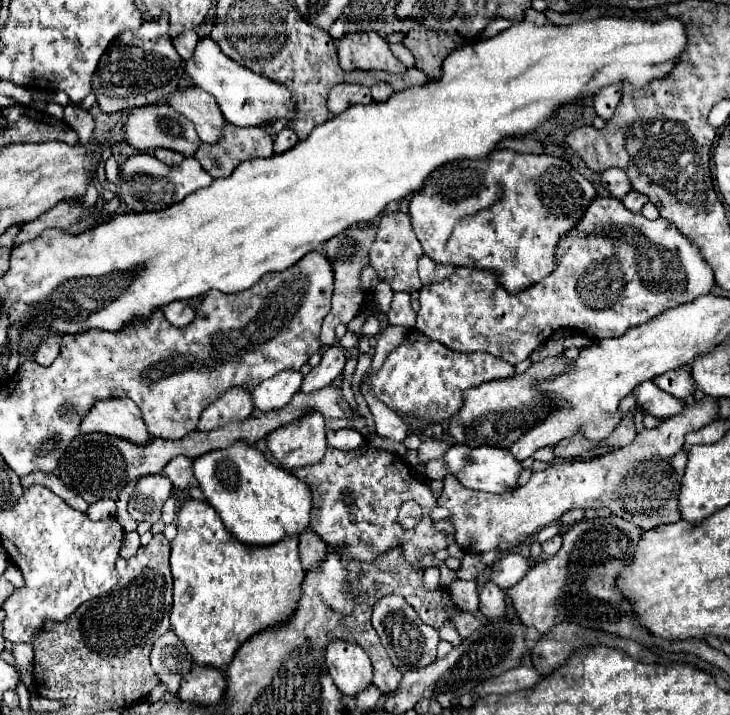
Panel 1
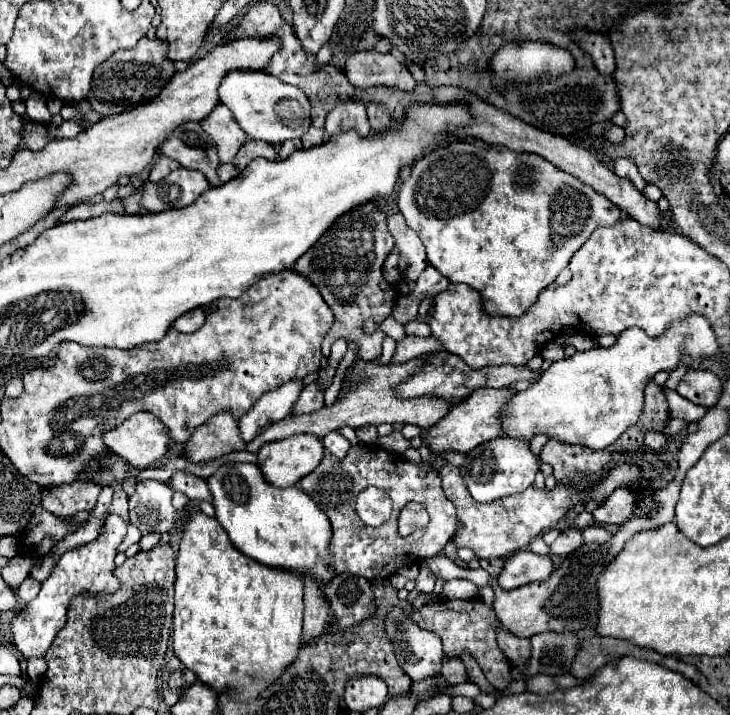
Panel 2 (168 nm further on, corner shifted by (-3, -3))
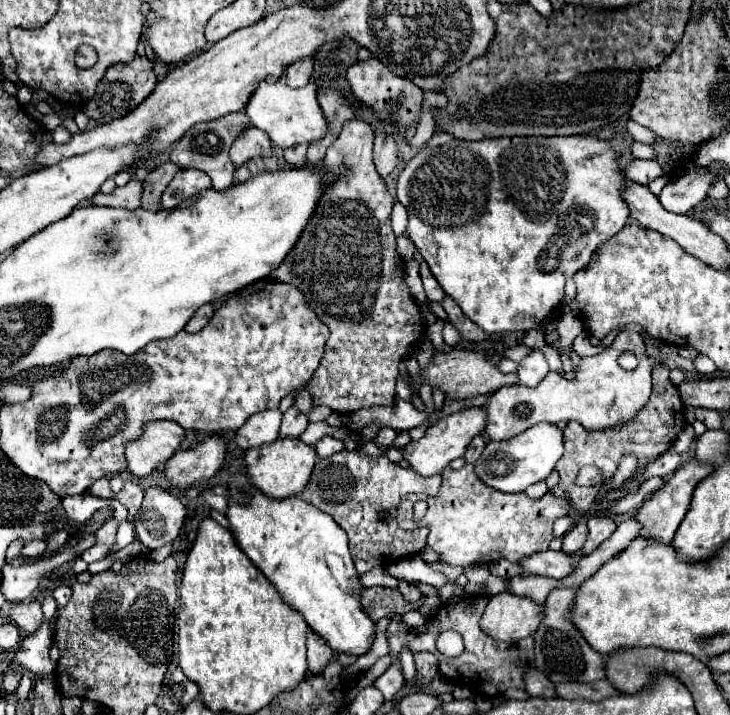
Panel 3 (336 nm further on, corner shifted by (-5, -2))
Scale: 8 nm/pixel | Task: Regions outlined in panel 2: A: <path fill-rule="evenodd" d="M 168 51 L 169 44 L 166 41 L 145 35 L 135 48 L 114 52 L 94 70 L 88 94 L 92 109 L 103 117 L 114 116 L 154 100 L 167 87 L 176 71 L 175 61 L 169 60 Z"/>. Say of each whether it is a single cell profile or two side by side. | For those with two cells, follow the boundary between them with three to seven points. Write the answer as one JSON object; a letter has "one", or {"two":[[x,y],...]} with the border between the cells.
{"A":"one"}

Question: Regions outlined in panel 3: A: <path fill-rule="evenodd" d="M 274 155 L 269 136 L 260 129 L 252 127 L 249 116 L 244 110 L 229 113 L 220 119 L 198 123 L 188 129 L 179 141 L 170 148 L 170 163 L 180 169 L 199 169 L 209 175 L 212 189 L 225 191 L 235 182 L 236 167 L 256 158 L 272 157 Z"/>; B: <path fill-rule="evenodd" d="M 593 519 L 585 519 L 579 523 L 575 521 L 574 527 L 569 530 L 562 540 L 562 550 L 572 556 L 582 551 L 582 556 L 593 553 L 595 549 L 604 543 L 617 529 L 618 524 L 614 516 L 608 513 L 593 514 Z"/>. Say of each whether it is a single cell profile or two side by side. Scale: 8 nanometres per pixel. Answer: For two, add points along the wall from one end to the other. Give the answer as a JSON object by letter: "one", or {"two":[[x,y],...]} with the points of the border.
{"A":{"two":[[251,126],[247,126],[231,144],[229,157],[236,166]]},"B":{"two":[[585,520],[588,534],[586,541],[581,547],[582,550]]}}

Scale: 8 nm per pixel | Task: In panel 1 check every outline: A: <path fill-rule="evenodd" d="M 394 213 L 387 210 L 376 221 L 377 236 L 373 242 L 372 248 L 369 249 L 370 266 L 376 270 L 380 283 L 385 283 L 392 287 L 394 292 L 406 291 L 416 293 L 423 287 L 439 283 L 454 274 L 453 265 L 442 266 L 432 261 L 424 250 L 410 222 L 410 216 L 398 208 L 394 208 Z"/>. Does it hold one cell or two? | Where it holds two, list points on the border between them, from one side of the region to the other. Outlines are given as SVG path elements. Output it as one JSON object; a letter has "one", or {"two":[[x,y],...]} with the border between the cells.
{"A":{"two":[[424,255],[417,261],[416,265],[419,280],[423,286]]}}

